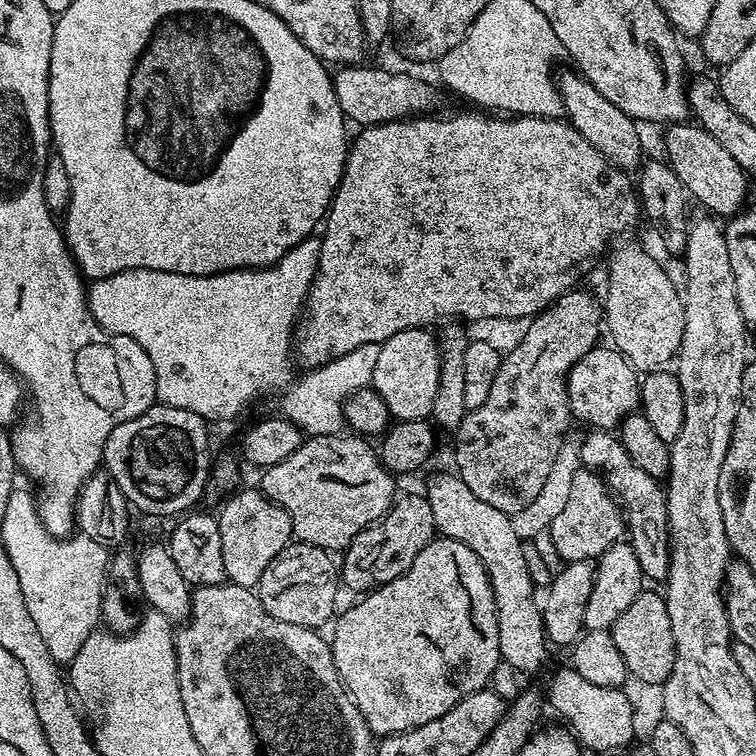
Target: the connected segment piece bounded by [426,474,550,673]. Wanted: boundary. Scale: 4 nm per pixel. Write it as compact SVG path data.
M455 474L432 476L428 480L426 495L434 513L436 532L441 537L470 546L482 562L494 594L498 618L498 646L500 659L515 670L536 672L548 656L549 641L544 634L544 613L541 601L536 600L538 588L533 584L529 567L523 554L524 541L514 534L512 518L502 510L494 510L482 498L470 491L470 486Z

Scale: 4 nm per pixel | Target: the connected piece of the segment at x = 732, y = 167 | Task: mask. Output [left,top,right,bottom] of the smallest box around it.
[664,122,749,218]

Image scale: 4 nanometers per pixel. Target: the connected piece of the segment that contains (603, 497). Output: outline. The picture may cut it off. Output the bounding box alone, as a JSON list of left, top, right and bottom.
[550,470,626,562]

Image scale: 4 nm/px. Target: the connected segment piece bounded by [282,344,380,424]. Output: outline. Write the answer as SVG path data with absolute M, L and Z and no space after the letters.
M379 344L358 346L342 358L323 364L321 368L305 371L301 380L296 380L284 392L283 415L293 420L344 420L344 404L358 390L372 383L374 366L378 363Z

